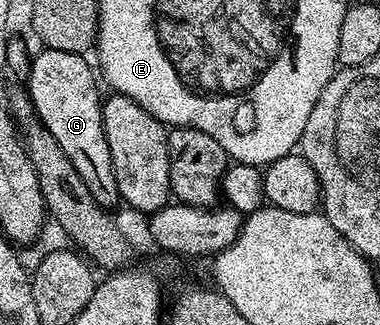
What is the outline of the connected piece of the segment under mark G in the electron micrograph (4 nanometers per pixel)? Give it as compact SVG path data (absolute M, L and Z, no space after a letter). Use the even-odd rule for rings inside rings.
M43 48L42 53L34 57L30 65L30 85L28 92L34 109L42 125L64 147L68 159L72 159L72 167L84 179L88 191L92 191L92 199L103 207L119 204L118 188L112 171L112 155L108 151L108 139L104 135L102 122L103 94L98 94L96 69L86 62L87 58L80 53L56 51Z

